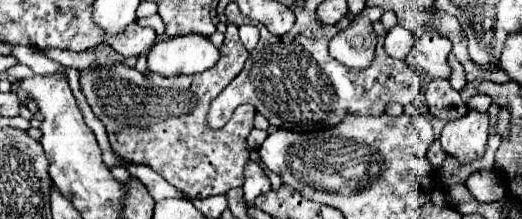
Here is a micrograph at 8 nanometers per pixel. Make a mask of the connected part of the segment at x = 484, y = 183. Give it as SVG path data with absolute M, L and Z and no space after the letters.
M478 171L478 173L472 173L466 179L466 187L468 187L468 191L478 201L484 201L484 203L500 201L506 195L506 187L504 187L502 179L498 177L498 173L494 173L494 171Z

